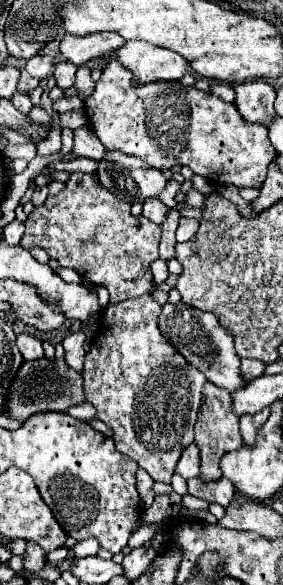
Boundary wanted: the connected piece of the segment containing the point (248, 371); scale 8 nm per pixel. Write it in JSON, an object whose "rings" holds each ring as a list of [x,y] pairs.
{"rings":[[[241,359],[241,371],[243,371],[243,379],[257,379],[261,375],[265,375],[265,363],[255,361],[255,359]]]}

